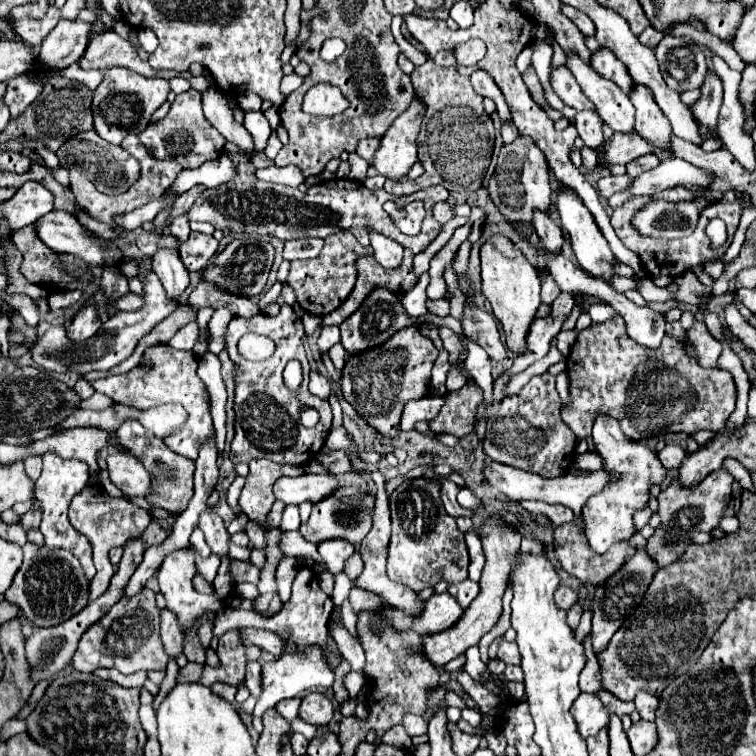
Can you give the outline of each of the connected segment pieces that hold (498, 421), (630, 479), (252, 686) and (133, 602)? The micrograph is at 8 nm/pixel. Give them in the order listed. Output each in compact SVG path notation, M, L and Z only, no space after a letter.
M533 376L519 394L507 396L493 418L487 420L487 432L483 438L483 452L501 464L509 464L519 470L535 472L541 476L561 476L569 470L575 458L577 436L561 418L561 400L555 390L555 376Z
M597 414L595 424L593 424L593 442L595 442L597 452L605 460L605 470L621 476L617 482L609 484L609 488L601 490L601 494L591 496L583 506L583 518L585 518L589 544L595 552L605 552L611 544L633 536L635 532L635 526L631 520L633 512L647 504L649 486L663 482L665 468L655 458L655 451L645 445L640 445L639 442L633 440L629 442L629 438L625 438L625 434L621 432L617 420L609 418L607 414Z
M259 662L249 664L247 674L245 674L245 684L247 684L247 690L251 692L251 696L259 698L263 694L263 686L261 686L261 666L259 666Z
M143 588L137 596L123 596L101 620L91 624L73 656L73 668L79 672L93 672L97 668L115 668L123 674L133 674L137 670L165 670L167 652L163 648L161 636L161 610L155 604L155 592Z

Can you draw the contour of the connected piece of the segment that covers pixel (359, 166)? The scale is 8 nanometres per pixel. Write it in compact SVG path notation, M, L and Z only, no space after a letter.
M352 152L349 154L348 161L351 167L348 178L353 181L363 182L367 177L366 174L369 164L356 152Z

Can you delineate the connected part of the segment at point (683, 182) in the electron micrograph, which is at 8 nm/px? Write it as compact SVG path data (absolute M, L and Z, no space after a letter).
M669 158L661 162L657 168L637 176L629 188L615 192L611 198L607 198L607 206L615 210L635 196L651 196L655 192L661 192L673 186L709 188L709 184L711 184L709 172L701 172L701 168L693 168L693 164L681 158Z

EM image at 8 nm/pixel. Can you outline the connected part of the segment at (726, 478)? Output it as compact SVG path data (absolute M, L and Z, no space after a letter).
M719 468L719 470L711 472L697 486L689 488L689 486L683 486L679 478L673 478L671 484L665 490L661 490L661 494L657 496L661 526L655 528L653 536L645 544L645 552L655 560L657 568L663 568L663 566L669 566L669 564L681 560L685 550L693 544L691 534L695 530L711 532L719 526L721 516L729 504L731 484L733 484L733 476L727 470Z

